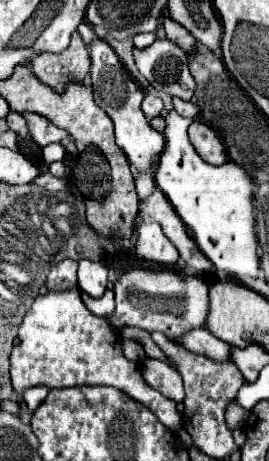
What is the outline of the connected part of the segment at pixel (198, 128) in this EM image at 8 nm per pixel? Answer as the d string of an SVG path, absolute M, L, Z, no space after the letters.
M193 121L189 125L189 141L199 153L199 157L211 165L223 165L227 161L227 153L219 135L216 131L211 131L205 123Z

